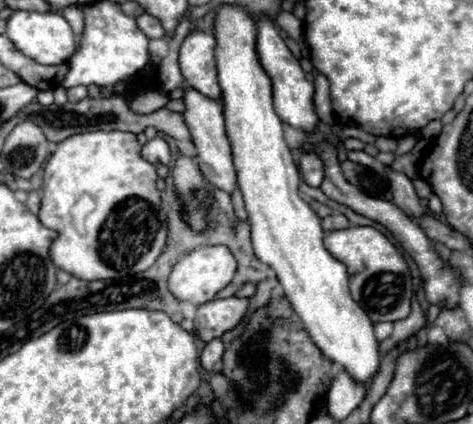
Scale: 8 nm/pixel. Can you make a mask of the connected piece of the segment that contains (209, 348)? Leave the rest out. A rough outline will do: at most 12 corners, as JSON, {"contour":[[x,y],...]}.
{"contour":[[219,338],[207,342],[201,366],[211,372],[225,348]]}

